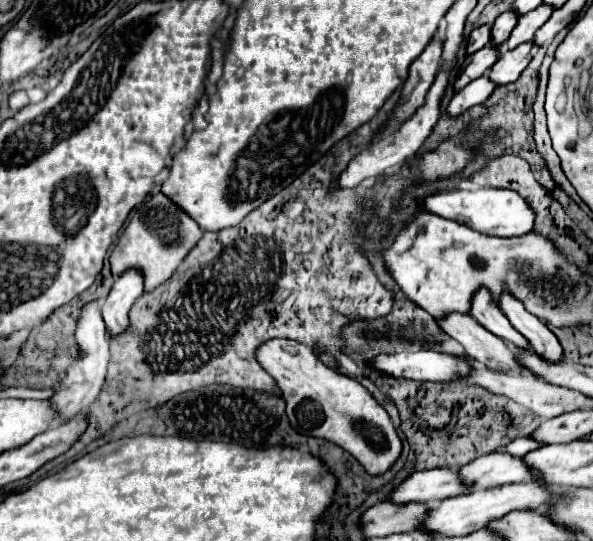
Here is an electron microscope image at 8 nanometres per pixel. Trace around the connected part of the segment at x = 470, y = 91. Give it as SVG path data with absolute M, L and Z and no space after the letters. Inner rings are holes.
M482 74L480 78L466 84L462 90L458 90L454 94L452 102L448 104L448 114L458 116L458 114L462 114L464 110L468 110L468 108L472 108L476 104L482 104L492 94L494 88L496 88L496 84L490 82L488 74Z

